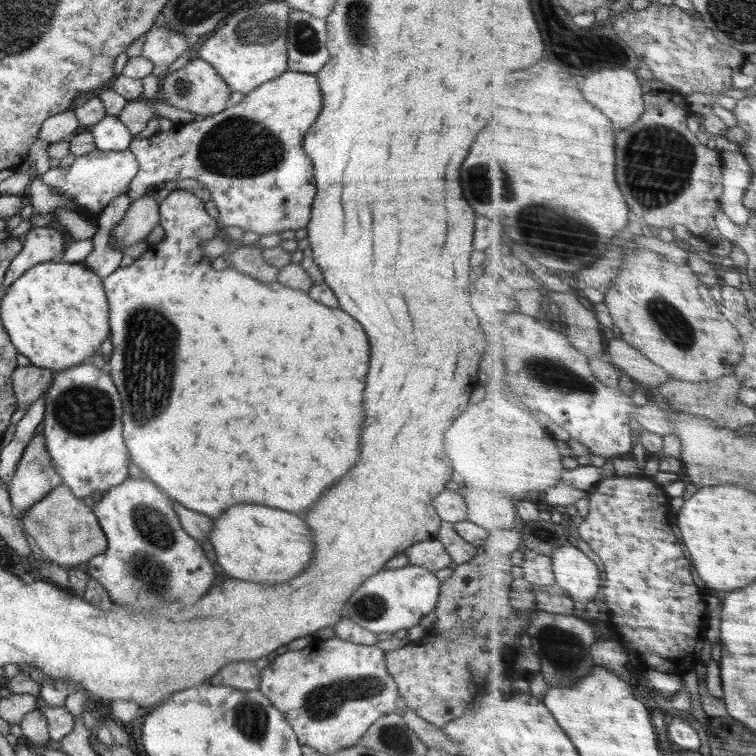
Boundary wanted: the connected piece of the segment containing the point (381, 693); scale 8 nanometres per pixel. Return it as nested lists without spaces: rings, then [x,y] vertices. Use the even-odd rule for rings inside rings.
[[[340,638],[314,640],[297,652],[287,651],[261,670],[258,690],[284,713],[298,742],[331,755],[358,744],[368,727],[382,715],[399,711],[399,692],[388,674],[384,651]]]

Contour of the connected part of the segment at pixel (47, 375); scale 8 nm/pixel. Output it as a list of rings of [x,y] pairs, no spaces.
[[[36,365],[16,367],[12,372],[13,391],[17,398],[17,408],[28,410],[28,407],[46,394],[52,384],[53,371],[47,368],[40,368]]]

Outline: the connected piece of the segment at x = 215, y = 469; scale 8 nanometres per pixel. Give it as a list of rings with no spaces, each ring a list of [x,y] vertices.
[[[176,189],[159,204],[160,222],[164,229],[164,240],[148,245],[142,256],[134,259],[126,268],[118,267],[103,279],[109,307],[110,328],[114,350],[110,356],[110,377],[122,396],[124,442],[131,461],[142,469],[149,480],[156,484],[168,497],[172,496],[185,508],[200,512],[214,521],[220,512],[232,504],[250,502],[280,508],[294,514],[304,514],[318,496],[328,490],[338,478],[342,478],[358,460],[358,434],[362,426],[362,390],[368,372],[368,338],[362,326],[352,320],[340,307],[328,307],[306,292],[288,288],[277,280],[262,283],[238,272],[232,266],[223,270],[212,269],[211,259],[204,254],[204,244],[214,238],[222,226],[206,212],[204,202],[192,192]]]

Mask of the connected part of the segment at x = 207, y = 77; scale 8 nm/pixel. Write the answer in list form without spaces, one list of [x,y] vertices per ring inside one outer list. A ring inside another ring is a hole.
[[[194,58],[192,61],[178,64],[160,79],[160,91],[158,99],[174,108],[192,112],[192,114],[204,114],[212,116],[222,112],[230,99],[230,88],[225,84],[224,79],[216,72],[206,60]]]

